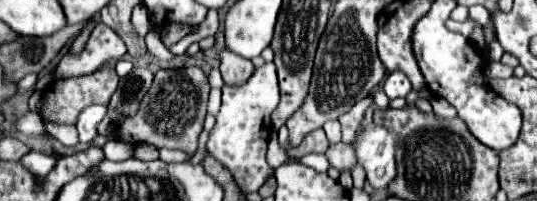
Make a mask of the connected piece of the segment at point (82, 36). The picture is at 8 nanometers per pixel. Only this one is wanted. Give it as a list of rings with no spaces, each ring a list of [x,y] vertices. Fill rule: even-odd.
[[[91,20],[81,31],[81,33],[76,37],[74,40],[69,53],[79,53],[83,50],[84,46],[86,45],[86,42],[88,41],[88,38],[96,26],[97,22]]]

